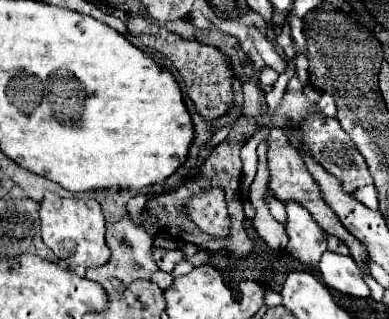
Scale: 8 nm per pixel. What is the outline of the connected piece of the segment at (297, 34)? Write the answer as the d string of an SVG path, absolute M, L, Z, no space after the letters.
M285 16L285 18L289 18L287 22L291 22L291 38L293 38L293 42L297 42L303 50L305 50L305 32L303 32L303 20L301 18L297 18L297 16Z

